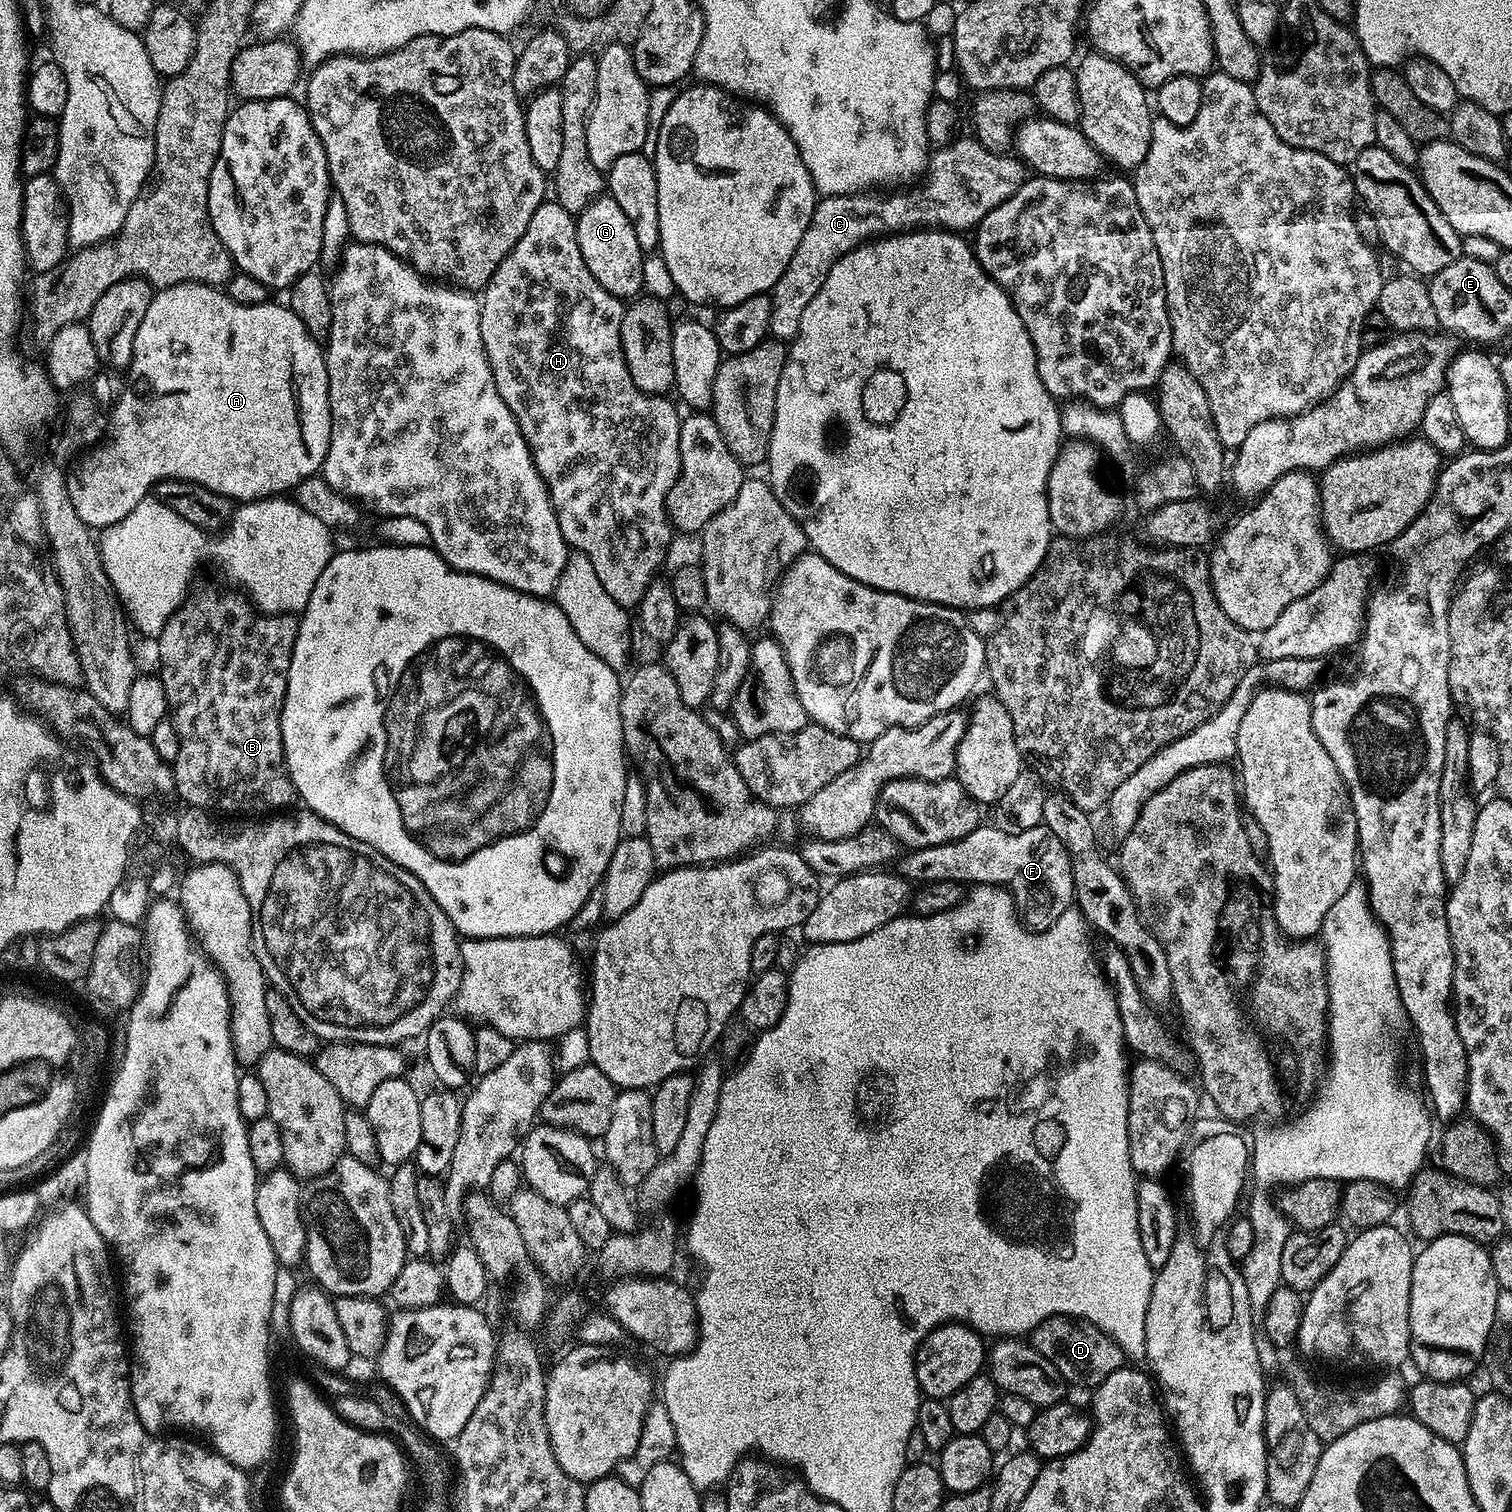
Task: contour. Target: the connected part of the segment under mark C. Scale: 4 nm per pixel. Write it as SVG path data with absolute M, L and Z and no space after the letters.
M857 194L817 199L810 226L806 226L806 234L802 234L802 242L798 242L798 250L794 250L794 258L790 258L790 266L786 266L782 278L778 278L770 293L772 313L768 331L775 339L781 342L796 339L798 326L802 326L802 313L806 311L806 306L810 306L814 294L822 290L822 282L826 282L826 274L830 274L830 266L834 266L838 258L854 250L859 244L866 244L883 236L935 227L936 211L927 195L920 200L911 200L908 196L888 196L883 200L880 196L883 195Z

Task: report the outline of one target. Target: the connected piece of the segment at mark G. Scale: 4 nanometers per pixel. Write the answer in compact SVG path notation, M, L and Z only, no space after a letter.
M601 194L575 217L575 221L578 250L582 250L582 258L586 266L590 266L590 274L594 274L594 278L598 278L600 285L610 294L621 298L639 297L640 287L644 284L646 254L638 246L634 226L630 226L630 218L622 214L622 206L618 206L612 196Z

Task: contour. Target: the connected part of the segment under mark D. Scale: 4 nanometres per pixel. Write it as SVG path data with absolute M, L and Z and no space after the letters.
M1051 1316L1030 1332L1032 1349L1046 1358L1069 1385L1081 1384L1091 1389L1100 1384L1114 1370L1125 1367L1126 1354L1098 1326L1074 1316Z

